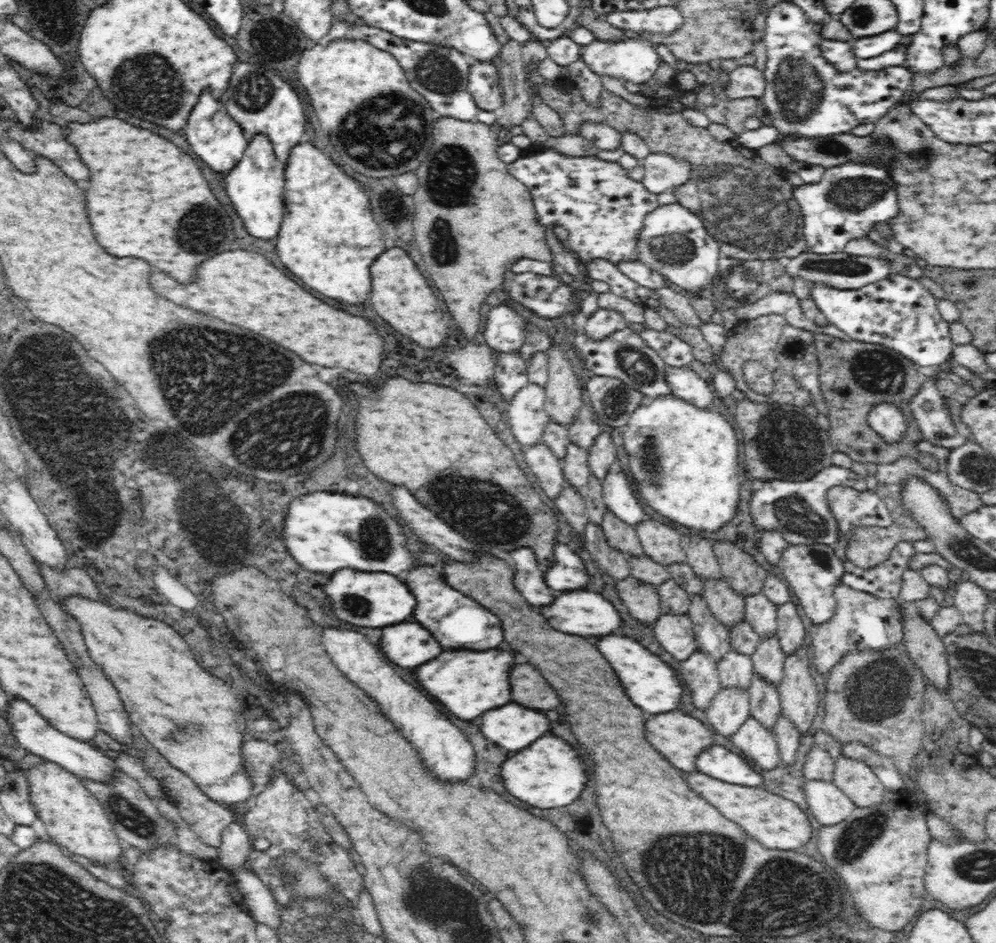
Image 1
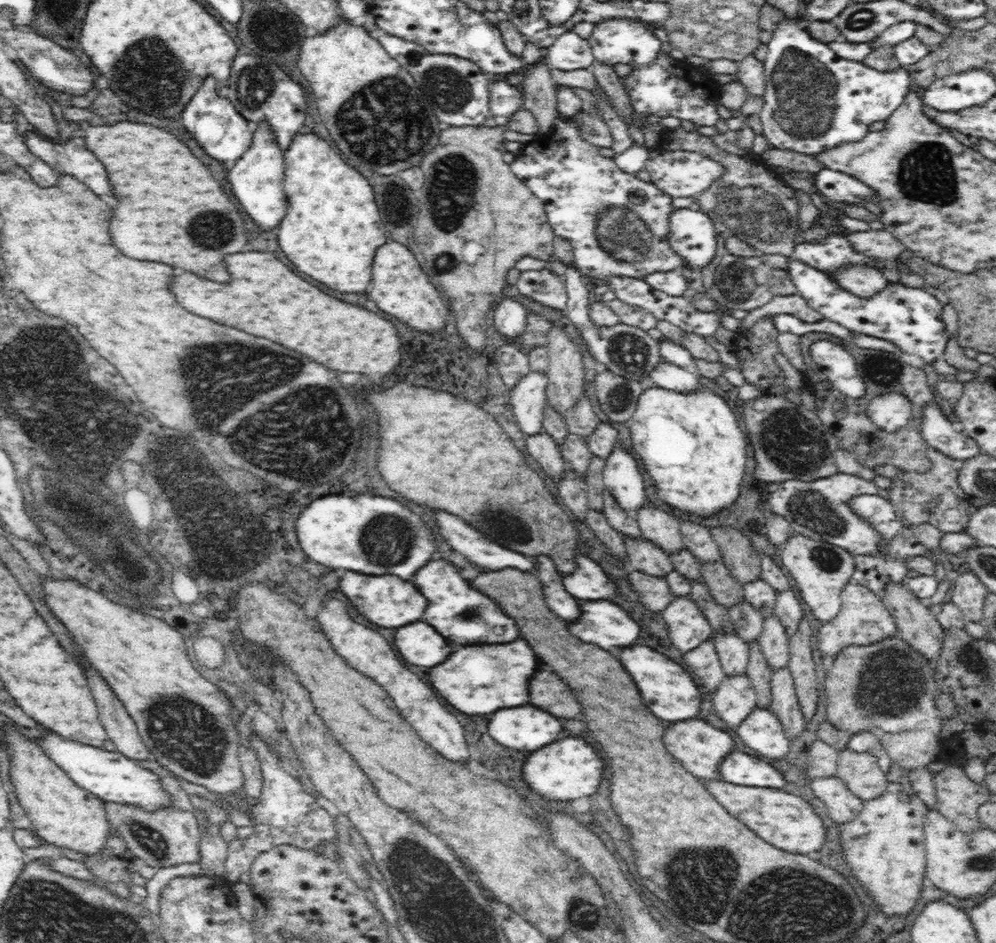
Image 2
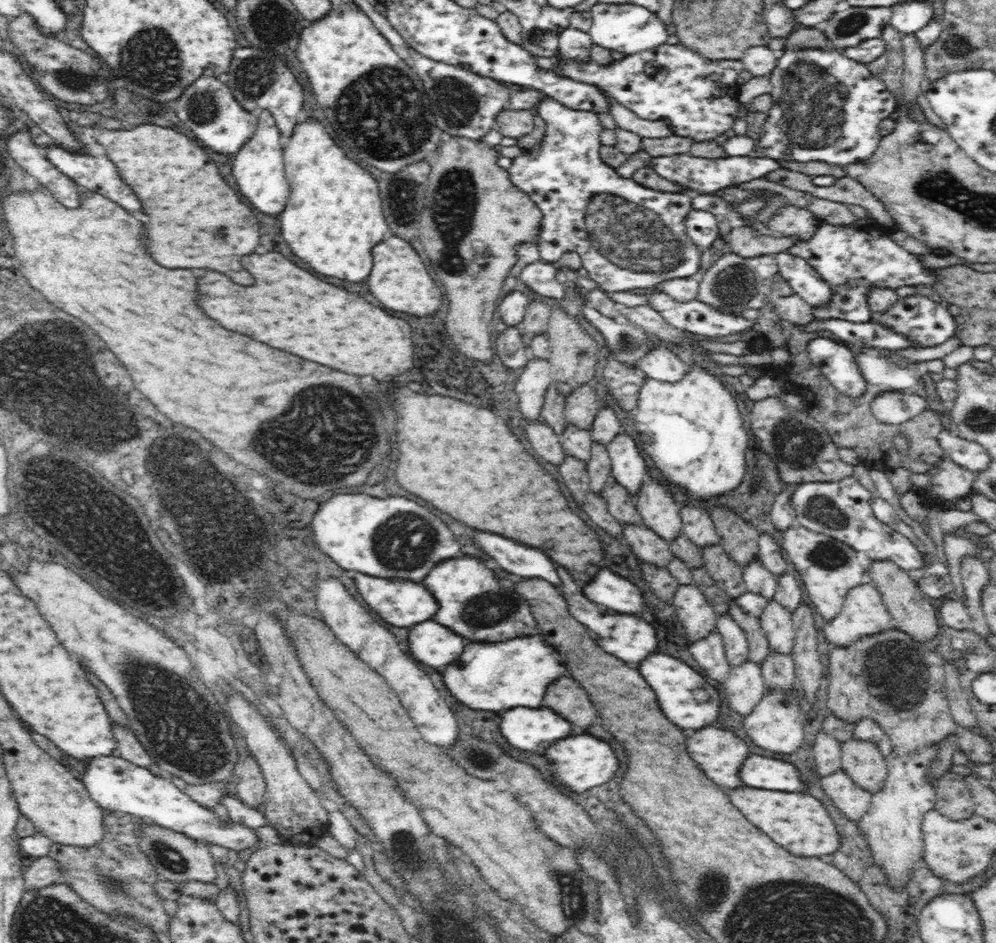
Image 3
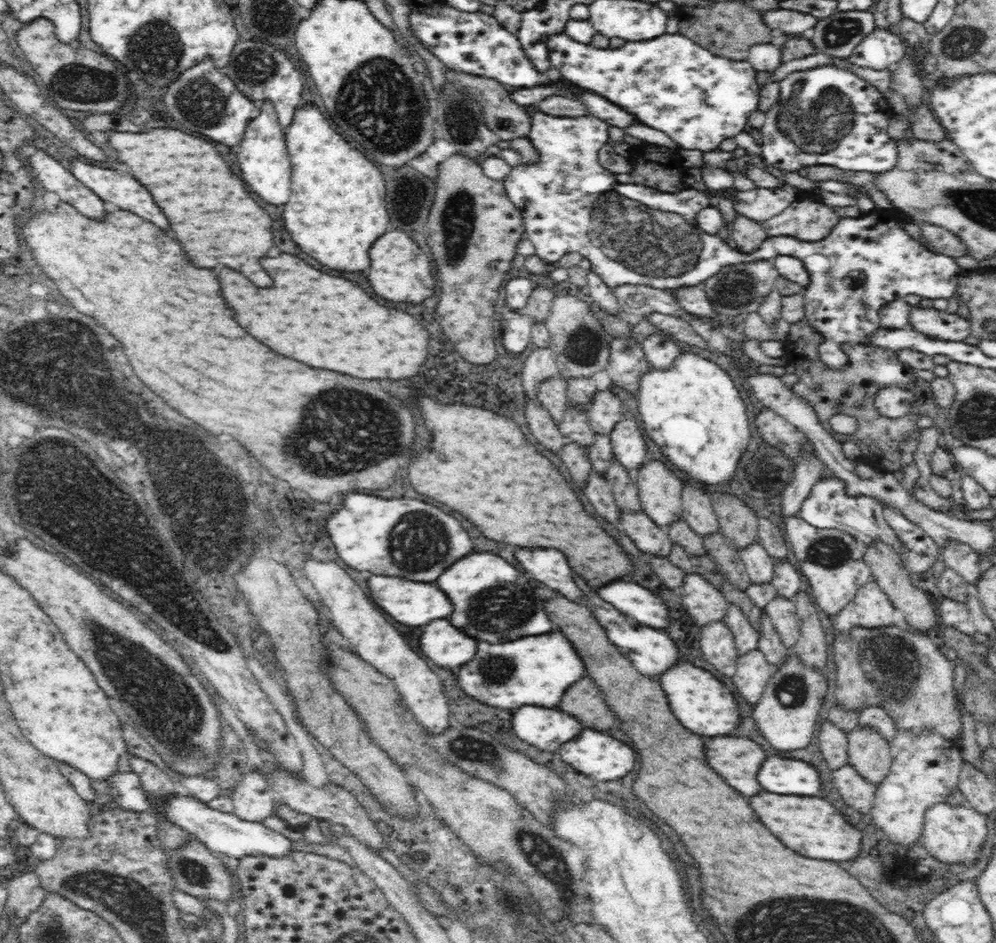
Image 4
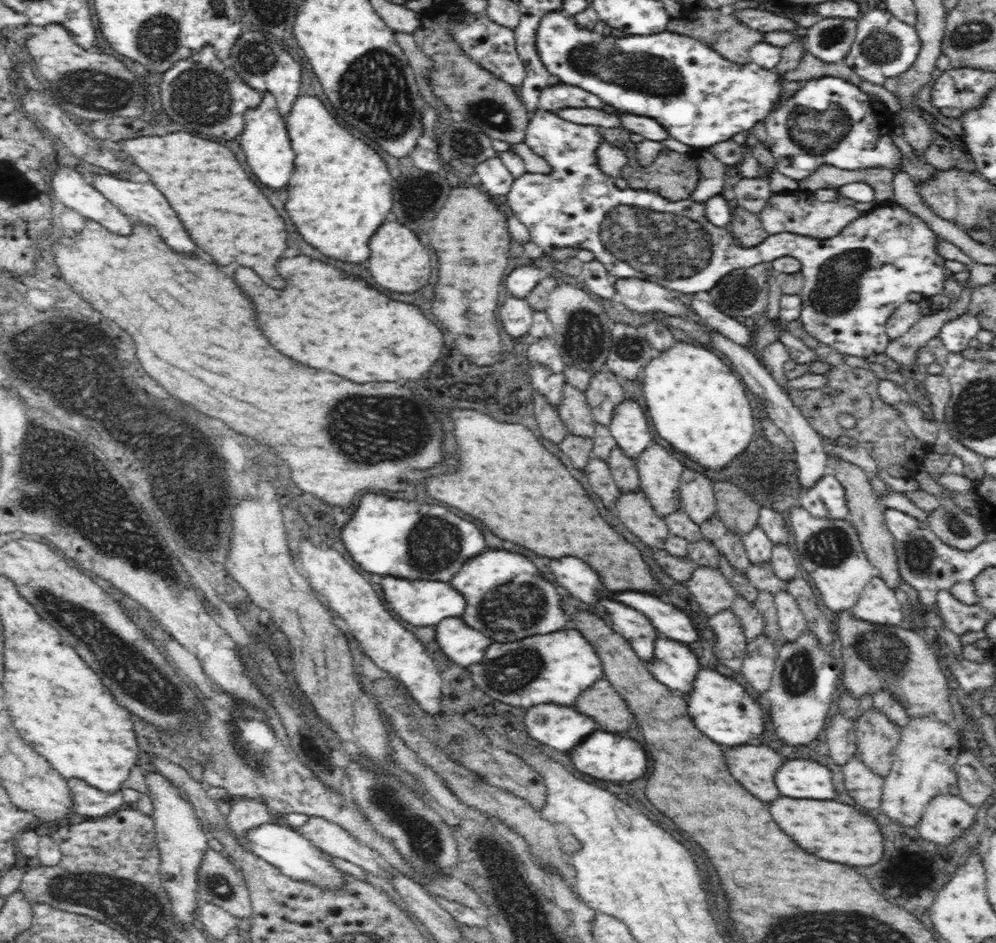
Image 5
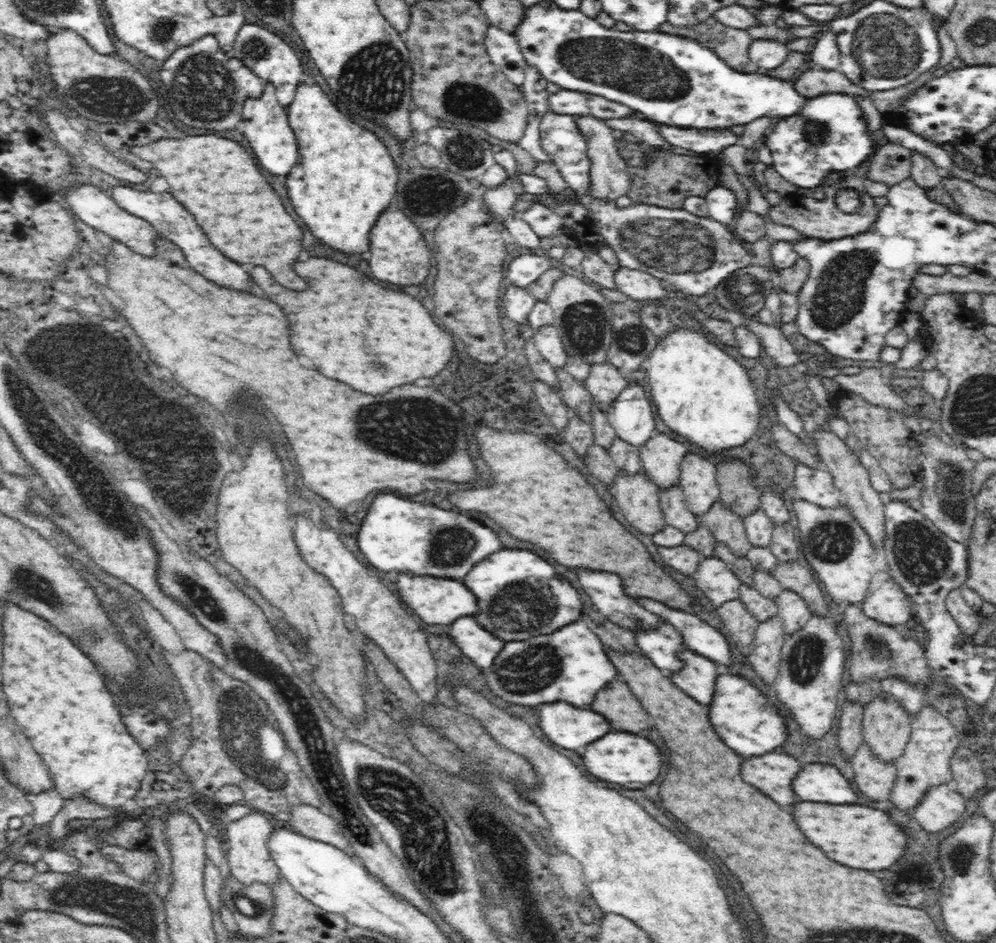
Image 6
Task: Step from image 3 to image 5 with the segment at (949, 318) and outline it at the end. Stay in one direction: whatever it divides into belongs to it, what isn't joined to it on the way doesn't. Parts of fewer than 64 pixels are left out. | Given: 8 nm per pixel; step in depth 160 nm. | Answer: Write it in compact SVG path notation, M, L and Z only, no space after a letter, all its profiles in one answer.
M965 312L958 318L944 323L939 337L943 343L947 343L950 352L959 353L971 346L970 342L977 336L980 329L977 317Z

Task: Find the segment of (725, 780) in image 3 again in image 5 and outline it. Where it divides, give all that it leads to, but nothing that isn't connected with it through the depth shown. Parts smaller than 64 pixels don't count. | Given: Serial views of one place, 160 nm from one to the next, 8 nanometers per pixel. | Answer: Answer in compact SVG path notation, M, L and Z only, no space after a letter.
M757 744L730 746L724 750L726 764L732 776L760 800L774 800L780 796L774 786L774 772L782 764L782 756L778 756L772 748Z

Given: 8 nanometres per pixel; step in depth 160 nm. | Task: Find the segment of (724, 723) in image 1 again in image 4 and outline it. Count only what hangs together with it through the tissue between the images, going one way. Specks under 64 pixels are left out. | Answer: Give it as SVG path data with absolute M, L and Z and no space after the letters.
M757 648L739 656L739 663L732 677L736 692L748 704L756 705L762 697L770 678L776 673L777 667L770 664L763 652Z

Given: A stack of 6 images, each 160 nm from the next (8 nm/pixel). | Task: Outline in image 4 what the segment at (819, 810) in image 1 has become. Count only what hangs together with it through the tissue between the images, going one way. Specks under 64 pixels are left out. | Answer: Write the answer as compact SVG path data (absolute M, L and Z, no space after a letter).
M849 763L832 772L832 780L848 806L862 814L869 814L873 807L877 785L862 778Z

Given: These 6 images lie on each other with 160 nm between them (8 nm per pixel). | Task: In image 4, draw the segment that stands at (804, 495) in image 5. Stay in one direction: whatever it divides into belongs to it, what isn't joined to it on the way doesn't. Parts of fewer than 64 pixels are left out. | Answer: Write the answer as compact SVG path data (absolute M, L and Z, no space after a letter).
M829 477L814 484L810 494L801 504L800 512L797 516L819 529L835 528L836 530L847 532L858 542L863 542L865 545L872 544L874 540L885 542L903 556L901 554L904 552L903 542L886 522L883 507L874 498L864 495L850 496L846 484L842 480L836 477Z

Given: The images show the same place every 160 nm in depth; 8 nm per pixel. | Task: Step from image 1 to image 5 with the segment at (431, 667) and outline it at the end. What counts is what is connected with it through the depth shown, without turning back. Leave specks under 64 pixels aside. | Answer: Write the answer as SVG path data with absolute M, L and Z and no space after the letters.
M577 628L562 629L550 634L530 636L508 644L493 641L486 647L486 658L468 668L472 682L490 698L512 706L558 704L570 706L576 696L590 684L604 679L602 663L594 647Z

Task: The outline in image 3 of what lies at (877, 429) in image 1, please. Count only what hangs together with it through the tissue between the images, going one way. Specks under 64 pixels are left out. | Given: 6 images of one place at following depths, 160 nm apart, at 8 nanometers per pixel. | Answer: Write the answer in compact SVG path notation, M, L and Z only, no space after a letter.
M911 391L882 392L871 402L871 412L880 421L896 425L928 410L925 397Z

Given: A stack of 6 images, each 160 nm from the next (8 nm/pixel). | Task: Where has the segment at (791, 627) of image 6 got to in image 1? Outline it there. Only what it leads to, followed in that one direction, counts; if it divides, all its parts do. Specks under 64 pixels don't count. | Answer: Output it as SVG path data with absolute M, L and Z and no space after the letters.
M778 637L761 638L754 654L750 655L756 675L764 681L777 686L784 677L785 654L781 649Z

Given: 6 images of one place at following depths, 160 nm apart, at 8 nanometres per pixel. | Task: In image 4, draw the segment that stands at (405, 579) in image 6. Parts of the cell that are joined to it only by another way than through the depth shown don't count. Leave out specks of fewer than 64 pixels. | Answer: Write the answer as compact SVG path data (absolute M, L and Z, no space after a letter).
M370 576L368 578L368 588L370 588L370 598L374 598L374 602L388 612L394 620L406 626L424 626L432 620L438 618L446 618L452 610L446 594L442 590L438 590L432 584L424 584L424 582L410 582L404 578L386 578L386 576Z

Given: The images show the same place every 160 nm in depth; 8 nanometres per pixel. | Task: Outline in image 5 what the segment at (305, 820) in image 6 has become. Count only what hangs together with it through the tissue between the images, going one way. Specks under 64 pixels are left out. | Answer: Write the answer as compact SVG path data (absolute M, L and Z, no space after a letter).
M310 816L304 826L295 828L302 837L310 839L318 848L332 857L343 858L363 867L373 875L390 878L386 866L382 865L377 851L353 838L344 828L322 817Z

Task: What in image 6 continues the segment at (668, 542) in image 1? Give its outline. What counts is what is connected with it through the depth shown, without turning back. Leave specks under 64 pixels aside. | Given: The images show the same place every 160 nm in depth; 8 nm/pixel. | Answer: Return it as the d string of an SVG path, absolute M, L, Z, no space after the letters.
M655 433L640 446L639 455L645 474L658 488L679 485L681 464L688 448L664 433Z

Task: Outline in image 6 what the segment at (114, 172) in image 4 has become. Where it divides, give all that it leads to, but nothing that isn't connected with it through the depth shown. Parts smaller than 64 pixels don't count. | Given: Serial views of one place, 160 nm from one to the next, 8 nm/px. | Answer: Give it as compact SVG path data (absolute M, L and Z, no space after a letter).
M113 186L111 188L112 199L118 204L118 207L126 210L138 218L143 218L144 221L150 223L161 237L172 240L174 244L178 244L186 256L186 260L190 262L190 266L206 276L208 280L228 286L228 288L236 288L236 290L252 290L252 280L248 276L248 272L242 270L240 264L228 260L226 256L222 256L214 246L210 246L210 242L206 240L206 236L202 234L200 226L196 224L194 216L184 210L184 206L172 198L170 194L154 194L151 191L140 191L128 186Z

